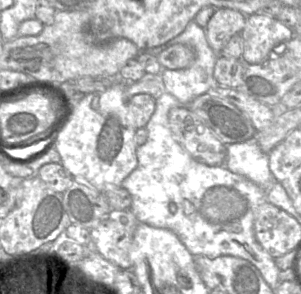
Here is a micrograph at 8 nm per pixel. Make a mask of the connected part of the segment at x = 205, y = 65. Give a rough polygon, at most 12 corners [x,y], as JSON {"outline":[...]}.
{"outline":[[194,20],[165,44],[141,50],[157,57],[174,44],[195,52],[188,68],[163,68],[164,90],[187,106],[217,85],[219,55]]}

